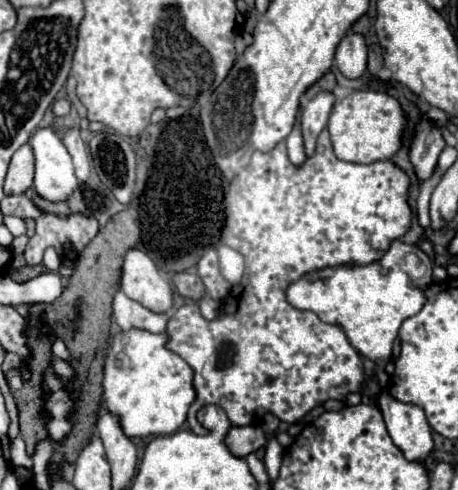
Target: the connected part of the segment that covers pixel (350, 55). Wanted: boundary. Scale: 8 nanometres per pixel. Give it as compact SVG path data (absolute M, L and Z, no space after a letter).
M347 33L335 51L335 63L347 79L363 77L367 71L367 45L363 35Z

